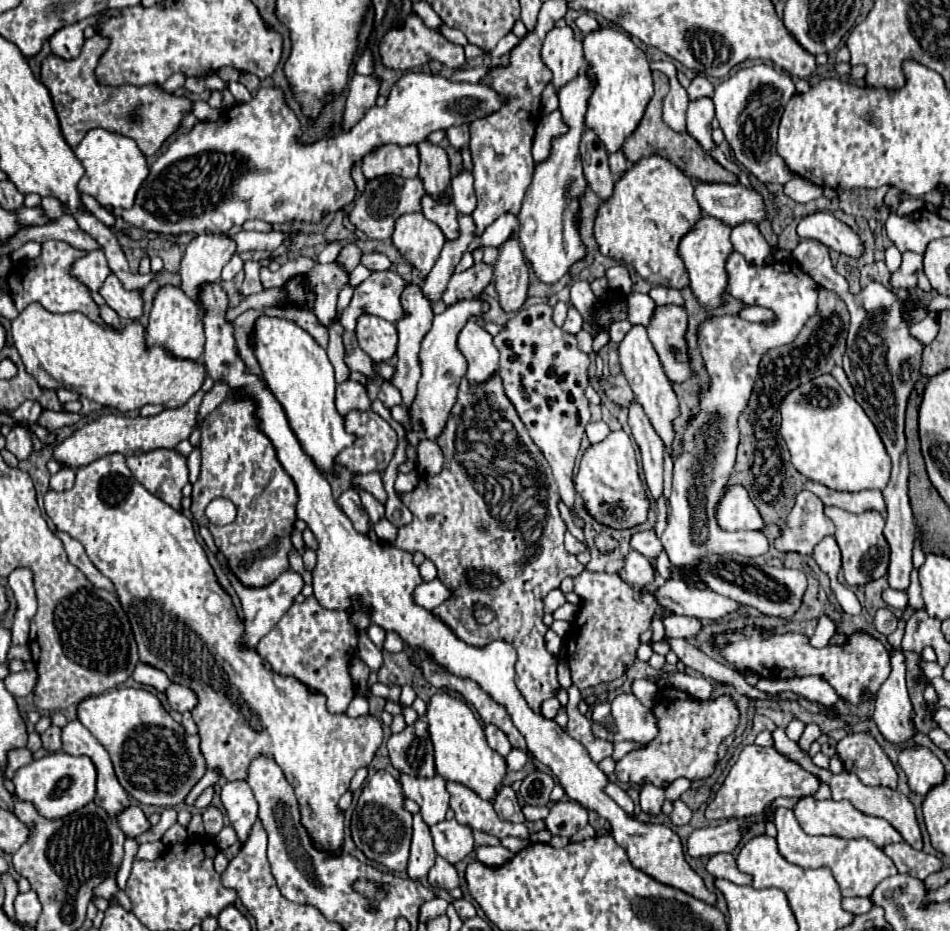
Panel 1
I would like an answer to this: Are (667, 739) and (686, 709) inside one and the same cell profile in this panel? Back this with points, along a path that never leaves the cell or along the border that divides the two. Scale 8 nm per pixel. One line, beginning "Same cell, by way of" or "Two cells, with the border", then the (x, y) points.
Same cell, by way of (677, 715)

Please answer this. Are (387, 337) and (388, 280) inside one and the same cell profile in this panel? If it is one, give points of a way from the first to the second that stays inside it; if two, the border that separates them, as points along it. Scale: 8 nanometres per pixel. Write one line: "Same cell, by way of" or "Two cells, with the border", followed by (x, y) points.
Two cells, with the border (367, 315), (378, 316), (378, 318), (383, 318), (388, 322), (395, 323)

